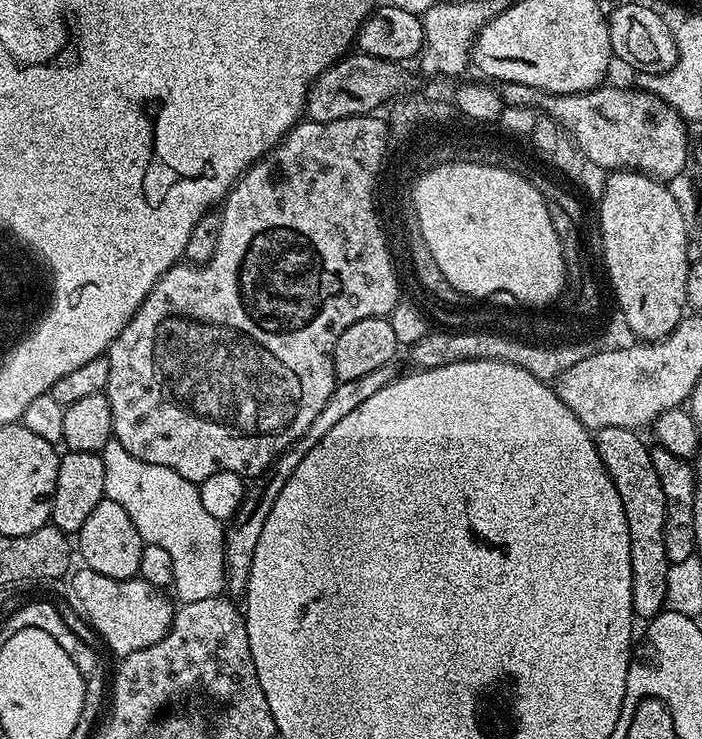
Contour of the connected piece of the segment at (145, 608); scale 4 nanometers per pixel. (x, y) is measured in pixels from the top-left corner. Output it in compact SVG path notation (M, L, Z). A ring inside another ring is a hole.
M87 566L81 569L72 580L72 592L85 618L96 627L97 634L108 643L109 650L116 658L123 658L146 646L154 646L154 642L172 629L174 600L165 589L155 588L150 582L139 578L119 580Z

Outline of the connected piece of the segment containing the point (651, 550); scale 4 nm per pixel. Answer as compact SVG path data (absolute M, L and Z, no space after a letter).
M606 426L594 432L596 449L608 469L610 478L626 510L626 526L630 530L630 574L632 575L632 610L641 621L653 620L665 607L666 574L669 562L666 558L666 542L662 542L664 523L668 517L668 501L662 494L662 482L654 471L649 445L639 440L631 428Z

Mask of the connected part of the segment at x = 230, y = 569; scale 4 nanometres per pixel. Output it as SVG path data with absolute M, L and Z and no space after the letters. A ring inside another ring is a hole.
M387 366L376 369L360 378L354 378L353 381L339 381L336 385L336 393L332 396L332 401L324 407L324 412L312 423L308 433L301 440L296 441L295 445L289 448L284 455L276 458L276 463L267 477L269 480L264 484L264 492L258 493L256 497L253 495L251 498L245 499L244 505L241 506L240 511L234 517L235 523L231 525L233 528L229 527L226 532L226 588L229 593L231 591L243 593L247 589L248 571L252 565L254 546L258 546L258 534L262 534L266 514L270 514L274 498L278 498L282 486L298 466L301 455L309 452L324 435L330 430L334 430L334 426L338 426L338 422L342 422L342 418L346 418L346 414L350 414L350 410L362 406L362 402L366 402L366 398L378 394L378 390L382 390L387 384L391 384L394 379L394 373L391 370L392 368ZM237 522L240 524L236 524Z

